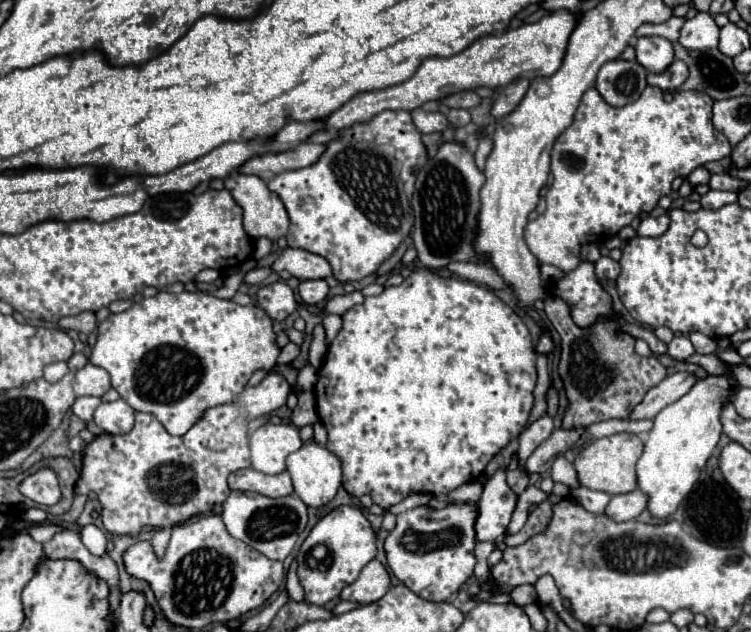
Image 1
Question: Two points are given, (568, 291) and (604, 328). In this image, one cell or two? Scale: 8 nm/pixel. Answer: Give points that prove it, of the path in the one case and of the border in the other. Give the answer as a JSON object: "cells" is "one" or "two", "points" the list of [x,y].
{"cells":"two","points":[[549,295],[559,297],[559,299],[567,303],[571,317],[579,327],[592,327],[602,318],[611,318],[618,321]]}

